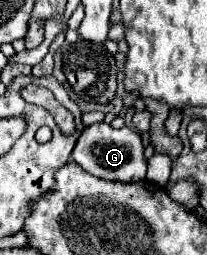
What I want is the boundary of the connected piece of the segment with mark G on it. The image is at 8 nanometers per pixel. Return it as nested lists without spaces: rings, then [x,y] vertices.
[[[93,123],[87,125],[71,153],[73,161],[79,163],[87,173],[105,179],[105,181],[119,181],[119,183],[135,183],[145,179],[145,157],[143,157],[143,145],[141,137],[137,137],[137,131],[129,127],[113,129],[107,123]]]

